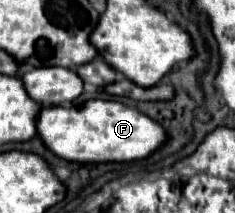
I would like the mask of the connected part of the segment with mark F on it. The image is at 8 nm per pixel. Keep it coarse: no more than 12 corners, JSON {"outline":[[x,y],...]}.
{"outline":[[112,100],[42,108],[38,138],[70,162],[150,156],[164,128]]}

